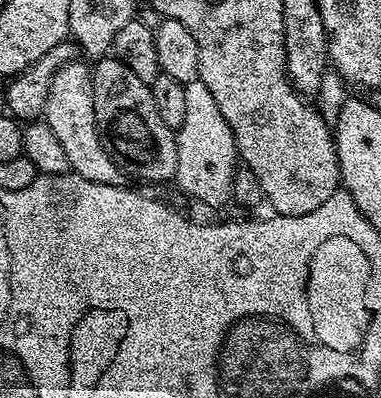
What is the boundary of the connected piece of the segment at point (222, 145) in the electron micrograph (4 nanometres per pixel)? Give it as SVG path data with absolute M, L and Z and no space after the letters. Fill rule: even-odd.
M198 79L187 82L186 115L182 118L182 127L175 130L178 147L178 167L174 185L177 185L188 197L201 201L204 205L229 204L232 196L232 180L238 172L238 154L234 135L214 103L214 95Z

